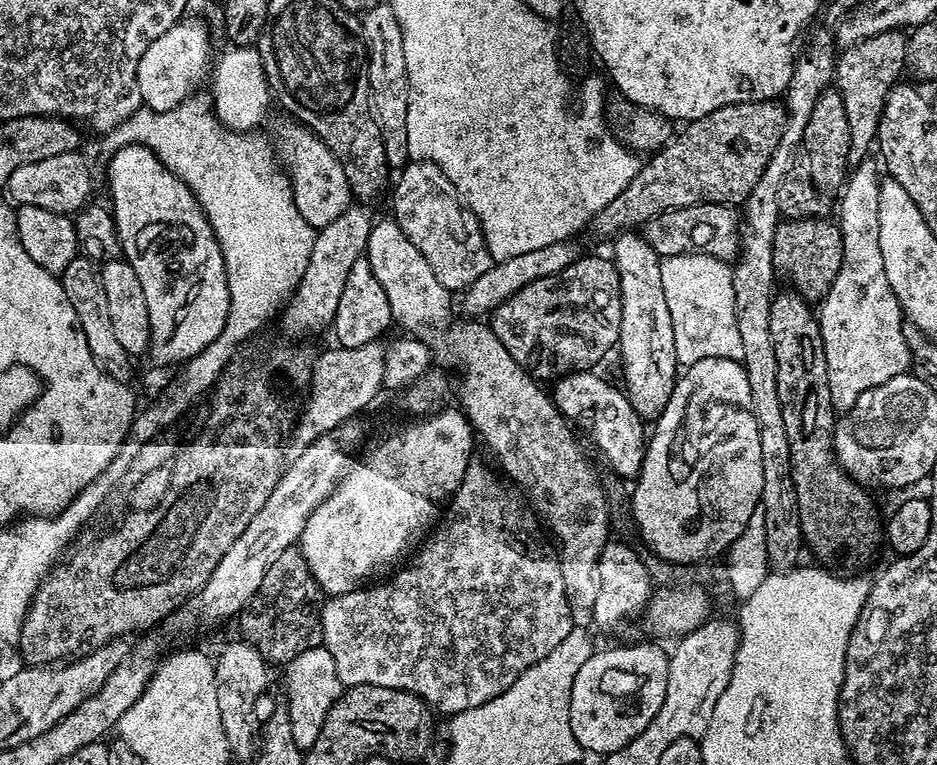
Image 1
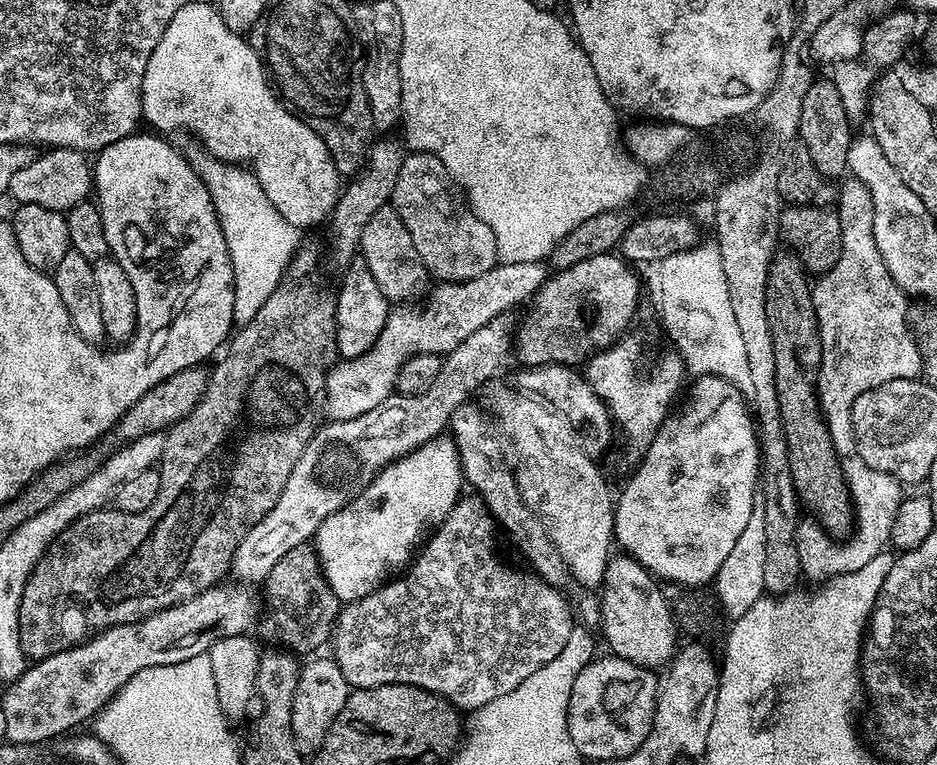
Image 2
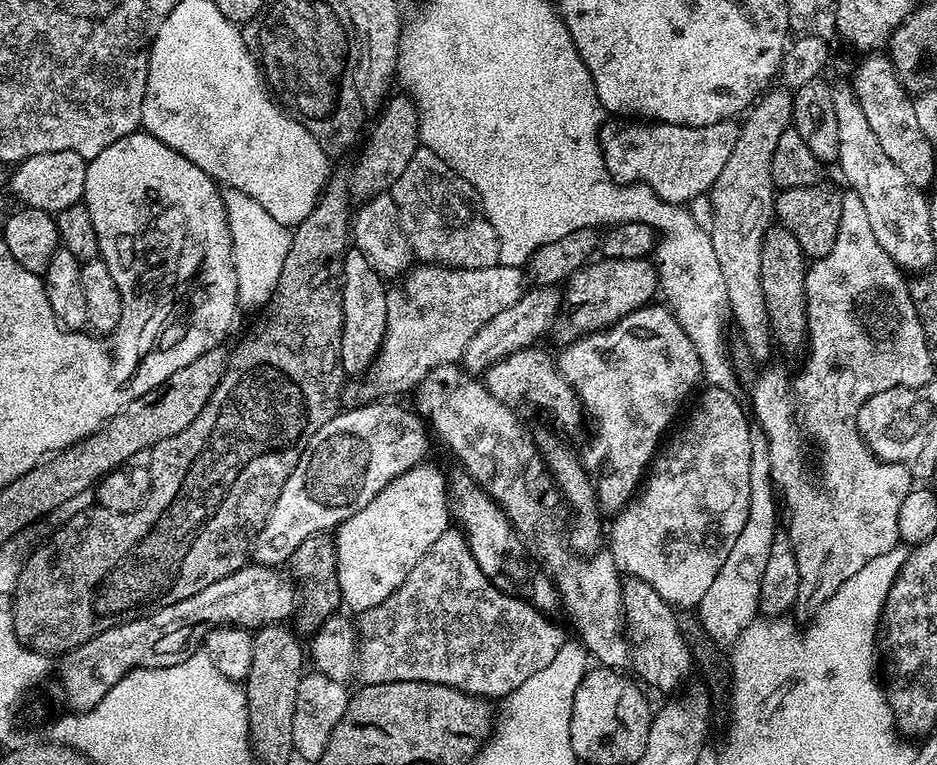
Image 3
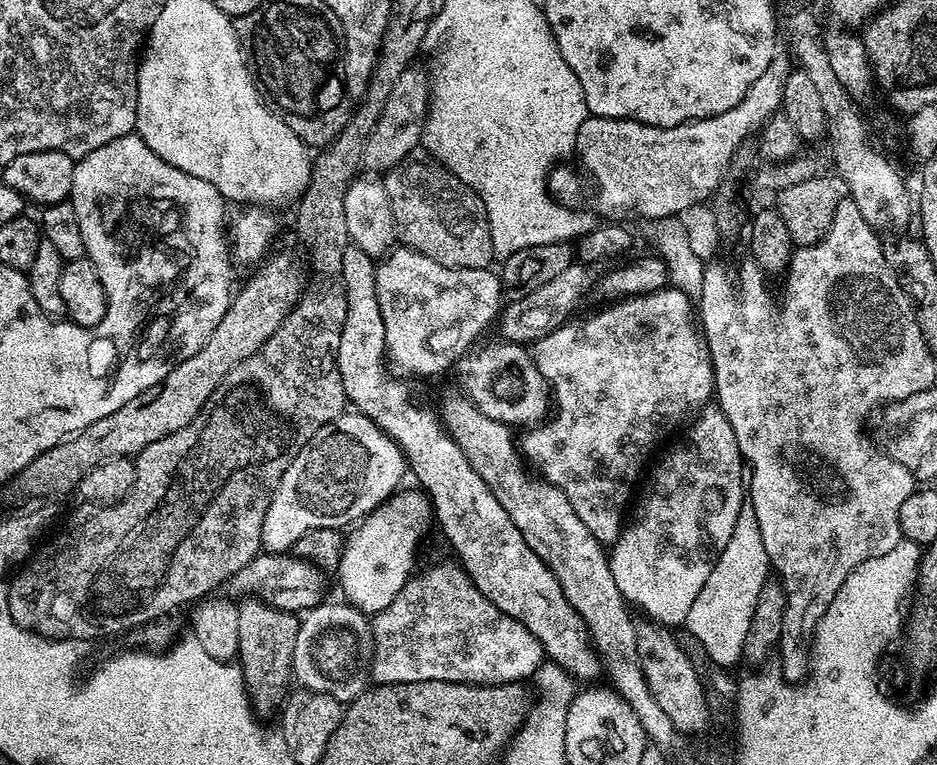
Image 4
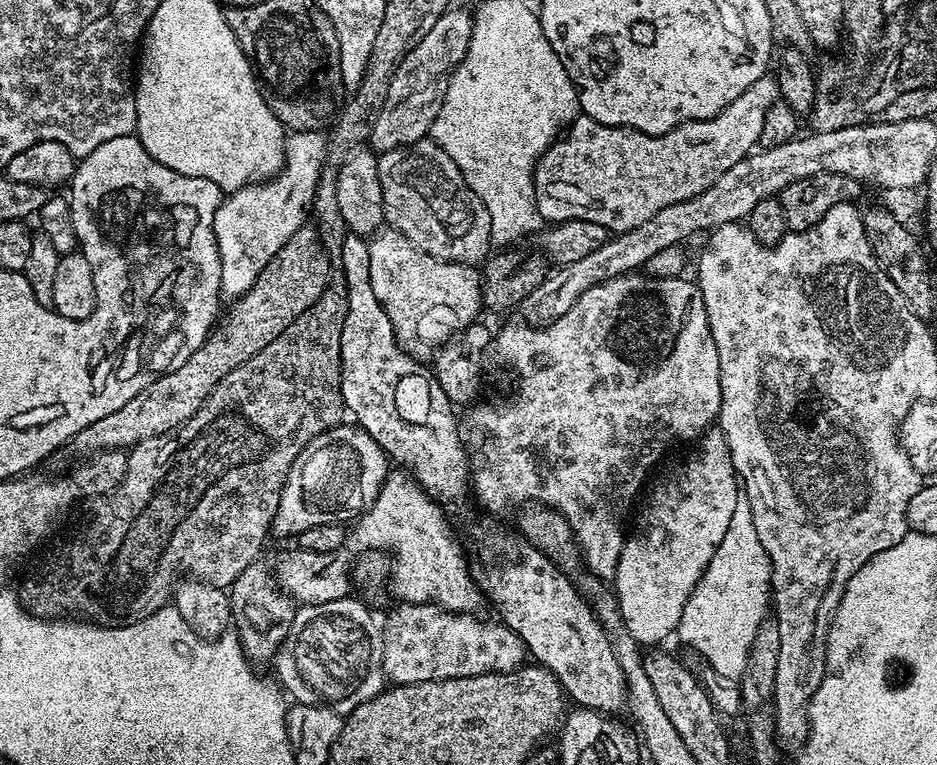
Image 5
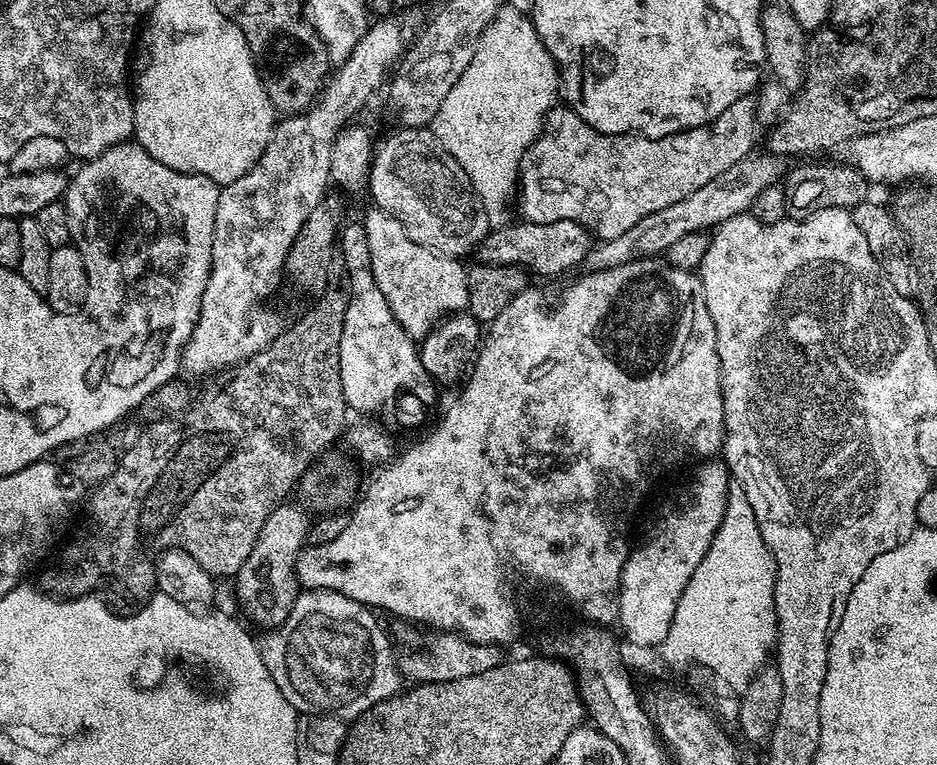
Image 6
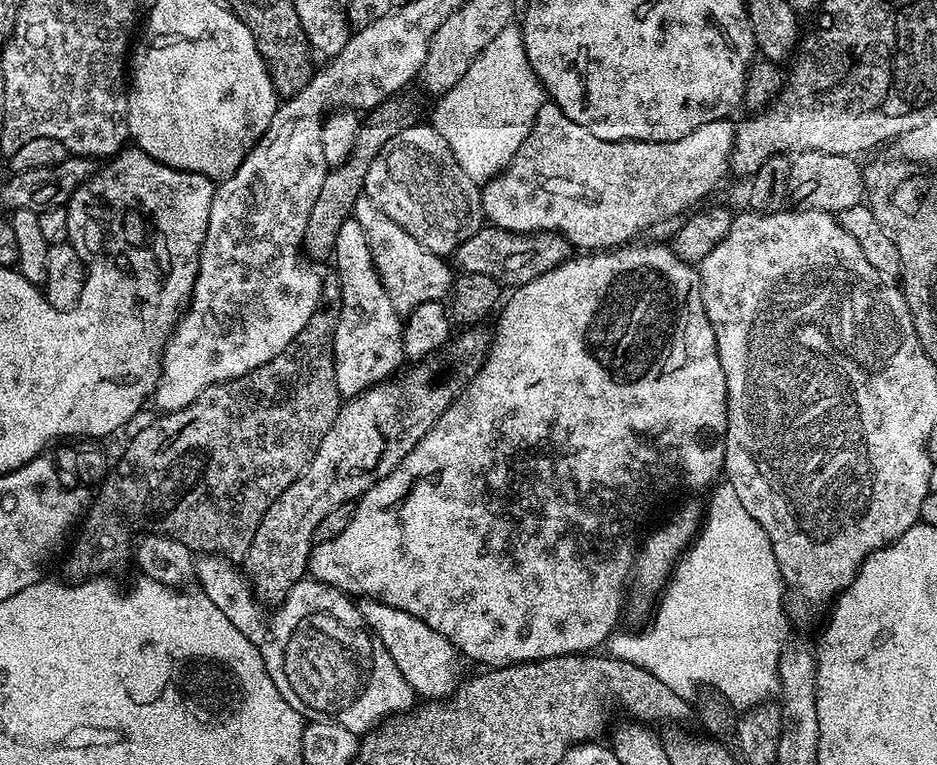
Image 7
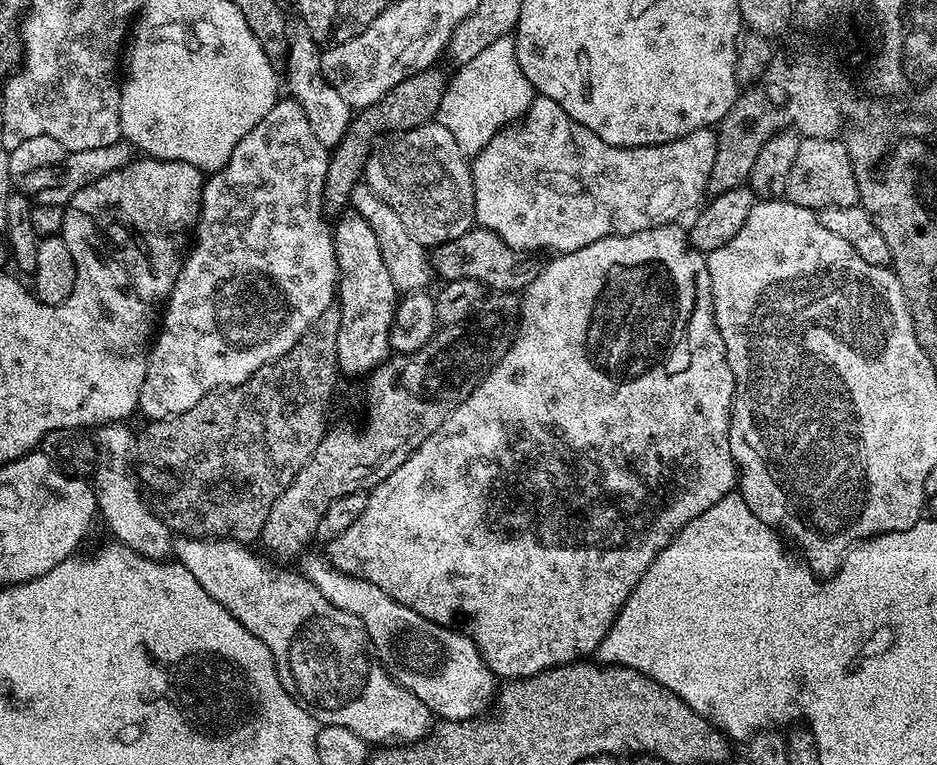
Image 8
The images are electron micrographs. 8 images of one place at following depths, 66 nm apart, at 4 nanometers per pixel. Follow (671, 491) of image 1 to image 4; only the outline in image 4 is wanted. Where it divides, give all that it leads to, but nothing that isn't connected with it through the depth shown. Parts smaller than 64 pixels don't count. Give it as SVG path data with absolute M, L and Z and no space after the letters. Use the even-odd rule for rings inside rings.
M719 406L702 408L688 430L688 441L670 449L653 470L652 485L640 517L621 531L616 543L611 545L608 558L610 572L625 601L632 606L637 604L649 621L660 626L680 626L687 621L694 598L706 586L716 559L734 534L740 511L746 507L746 461L727 414Z

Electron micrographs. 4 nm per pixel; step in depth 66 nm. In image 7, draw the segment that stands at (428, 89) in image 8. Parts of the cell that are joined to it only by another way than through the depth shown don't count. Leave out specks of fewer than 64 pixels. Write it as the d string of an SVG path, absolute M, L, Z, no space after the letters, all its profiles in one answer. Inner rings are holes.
M397 94L386 98L378 106L367 109L368 116L359 121L357 136L354 138L353 149L350 150L349 156L336 167L329 167L326 178L322 181L322 190L318 190L318 198L314 201L314 206L310 210L310 222L304 235L304 248L307 255L312 258L316 256L332 256L332 247L338 238L338 229L342 222L352 219L354 202L358 202L364 190L364 179L366 170L370 170L370 162L386 146L394 134L402 134L410 126L421 123L420 104L408 94Z

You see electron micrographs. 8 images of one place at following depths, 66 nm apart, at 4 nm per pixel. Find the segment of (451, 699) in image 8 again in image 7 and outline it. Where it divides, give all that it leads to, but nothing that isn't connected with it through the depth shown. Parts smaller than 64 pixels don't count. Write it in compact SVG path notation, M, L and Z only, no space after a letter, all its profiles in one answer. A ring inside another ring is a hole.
M364 598L359 601L358 607L362 618L372 629L372 635L386 646L390 658L394 658L394 666L402 670L402 678L406 678L417 697L448 698L455 693L461 679L460 668L456 665L458 652L447 638L438 634L438 630L430 630L426 622L380 600Z

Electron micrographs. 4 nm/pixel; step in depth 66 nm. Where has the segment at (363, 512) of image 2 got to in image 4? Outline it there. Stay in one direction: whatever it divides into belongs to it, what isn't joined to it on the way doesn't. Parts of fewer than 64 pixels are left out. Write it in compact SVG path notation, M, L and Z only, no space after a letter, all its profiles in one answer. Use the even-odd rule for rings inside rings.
M420 490L404 491L389 496L385 503L359 521L346 536L346 547L338 569L343 599L369 618L386 610L386 606L398 598L402 586L412 579L420 532L434 524L432 502L427 495Z

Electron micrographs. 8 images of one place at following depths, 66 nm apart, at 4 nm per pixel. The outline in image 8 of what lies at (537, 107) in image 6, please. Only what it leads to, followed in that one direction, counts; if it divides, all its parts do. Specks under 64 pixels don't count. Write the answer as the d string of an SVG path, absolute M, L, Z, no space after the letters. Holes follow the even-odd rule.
M511 35L498 38L498 42L490 42L482 54L474 54L470 62L459 65L455 71L451 73L448 88L442 94L436 120L450 130L465 157L471 158L482 151L486 142L490 142L501 128L507 128L523 117L532 105L534 89L518 66L516 42Z

